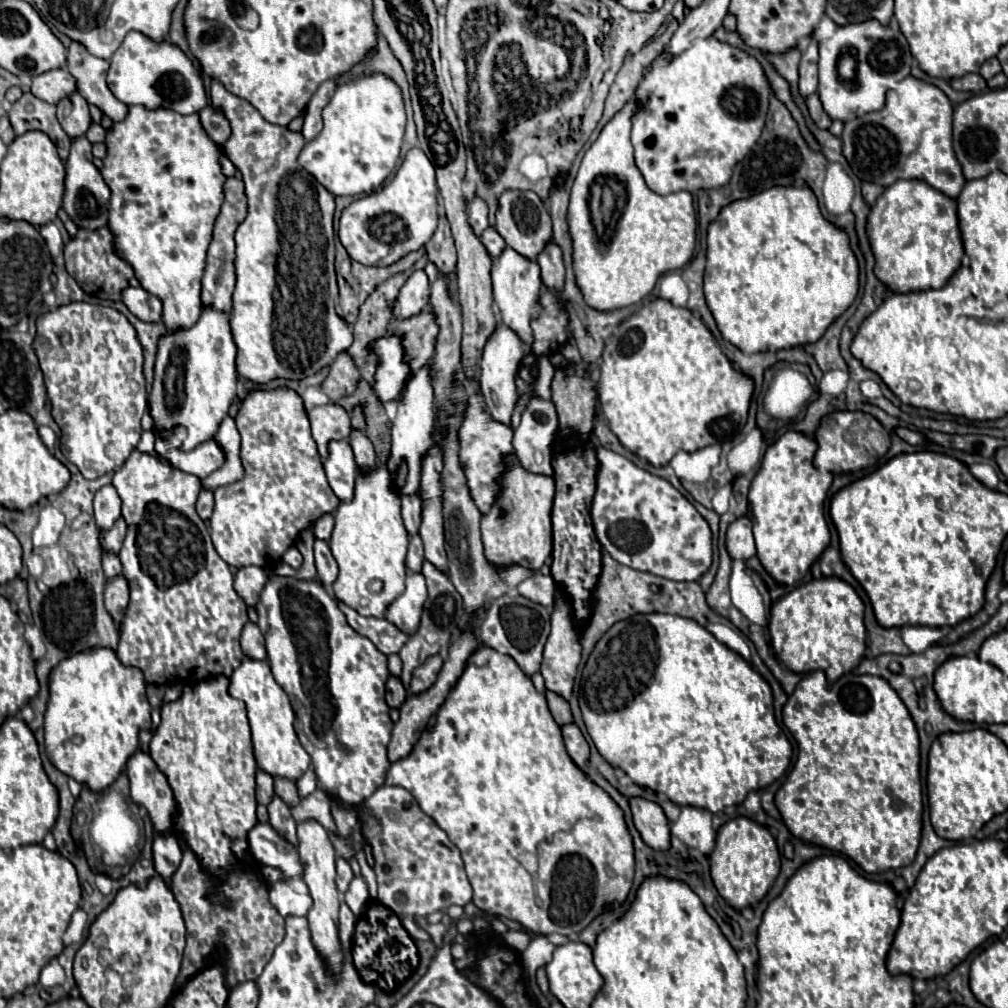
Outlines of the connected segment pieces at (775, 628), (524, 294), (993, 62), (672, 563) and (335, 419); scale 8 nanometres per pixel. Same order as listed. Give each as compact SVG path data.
M821 578L785 594L771 608L767 626L775 655L791 672L807 674L823 670L833 684L845 672L853 670L865 656L863 602L857 592L839 578Z
M505 248L499 260L493 264L491 270L493 276L493 298L499 308L501 322L511 328L521 342L529 348L529 342L533 342L533 330L531 330L531 320L541 316L541 278L539 278L539 266L537 262L531 262L517 254L513 248Z
M991 58L991 60L987 60L987 62L981 66L981 76L983 76L985 80L993 78L993 76L999 74L999 72L1001 72L1001 64L999 64L997 58Z
M597 448L599 474L591 518L595 538L617 562L669 580L699 580L711 566L711 530L695 506L667 480L637 468L631 460Z
M325 404L325 406L313 408L309 412L309 422L311 422L311 436L317 442L321 458L329 456L331 440L349 438L349 430L351 430L349 414L339 404Z

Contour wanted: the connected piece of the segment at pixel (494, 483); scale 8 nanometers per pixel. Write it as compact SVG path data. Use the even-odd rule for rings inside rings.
M471 392L469 394L469 408L467 408L463 426L459 430L459 440L461 440L459 458L461 458L463 468L465 468L465 476L467 476L467 484L471 488L471 496L473 496L473 500L479 506L481 512L489 512L491 504L495 502L495 494L499 490L499 476L503 472L501 458L505 454L513 452L511 438L513 438L513 430L495 422L489 416L489 412L483 404L483 396L477 394L477 392Z

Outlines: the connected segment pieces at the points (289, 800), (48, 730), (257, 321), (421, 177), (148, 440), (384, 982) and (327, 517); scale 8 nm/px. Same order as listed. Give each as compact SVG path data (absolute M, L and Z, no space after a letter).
M277 778L275 780L275 794L289 806L289 808L293 808L293 806L297 806L299 804L299 794L297 794L297 788L295 788L295 784L293 782L289 782L287 778Z
M109 648L85 650L85 652L79 652L79 654L63 660L63 662L59 662L59 666L53 668L53 672L51 672L51 686L49 686L49 702L47 702L47 712L45 712L45 752L47 752L49 760L53 762L53 766L57 766L57 770L61 770L65 776L73 778L79 784L85 784L95 794L103 792L107 786L111 786L117 780L117 776L121 772L127 770L127 760L139 748L139 732L141 730L149 730L149 728L151 728L151 706L149 706L147 696L145 696L145 680L143 680L143 674L137 668L123 666L113 650L109 650Z
M213 80L211 84L211 104L215 108L219 108L223 112L223 116L229 120L231 124L231 136L229 140L221 146L225 156L235 164L235 168L241 172L243 176L243 182L245 182L245 196L247 196L247 216L245 220L241 222L241 226L237 228L235 232L235 276L237 276L237 282L235 282L235 290L233 290L233 310L231 310L231 332L233 332L233 340L237 344L237 360L235 360L235 366L237 366L237 374L239 378L243 380L249 380L249 382L255 382L255 384L267 384L275 378L287 378L287 380L303 380L305 376L313 376L317 374L321 368L325 366L331 366L333 364L333 358L337 358L337 354L345 352L351 342L353 342L353 334L351 330L347 328L345 320L337 316L335 312L335 298L339 296L339 288L337 288L337 278L335 278L335 268L333 268L333 260L335 260L335 244L333 244L333 212L335 212L335 200L333 196L327 192L321 192L323 188L315 186L315 180L297 164L297 156L299 152L303 150L305 146L305 138L301 132L293 132L289 130L287 126L277 126L277 124L271 124L267 122L259 112L249 112L253 106L231 94L229 90L225 90L225 86L217 80Z
M413 148L407 152L397 174L377 192L355 200L339 220L341 244L347 254L365 266L391 266L405 254L423 248L437 230L437 184L429 158Z
M151 430L143 431L136 448L142 452L156 456L160 461L170 464L166 459L158 455L154 450L155 436Z
M369 900L367 912L357 920L351 952L361 980L379 986L385 992L391 992L397 986L401 986L419 964L417 946L403 928L399 916L393 914L393 910L389 910L387 906L381 906L381 902L377 900Z
M323 514L323 516L315 522L315 536L317 536L317 538L323 538L323 540L329 540L331 530L333 530L333 516L331 516L331 514Z

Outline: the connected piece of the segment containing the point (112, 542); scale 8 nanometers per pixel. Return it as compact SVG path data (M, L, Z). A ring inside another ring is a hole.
M121 518L121 520L115 522L115 526L109 532L105 532L105 536L103 536L105 550L113 550L113 554L117 554L119 548L121 548L121 542L125 540L125 532L127 532L127 524Z

